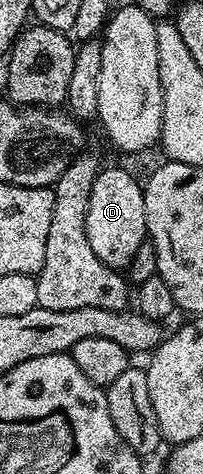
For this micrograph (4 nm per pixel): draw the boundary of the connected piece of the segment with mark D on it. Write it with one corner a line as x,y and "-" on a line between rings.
105,166
96,175
94,189
90,189
90,209
86,209
86,237
90,241
90,249
98,253
98,257
106,266
126,269
130,261
134,261
134,253
138,253
138,245
142,245
147,234
144,189
141,180
136,180
124,167

